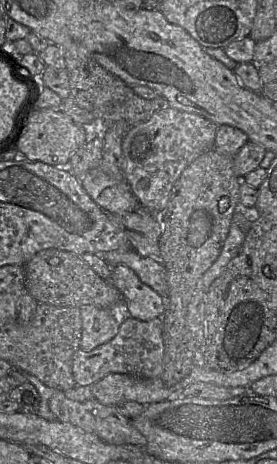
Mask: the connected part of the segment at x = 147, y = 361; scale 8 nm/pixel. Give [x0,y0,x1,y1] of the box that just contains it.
[73,318,163,386]

